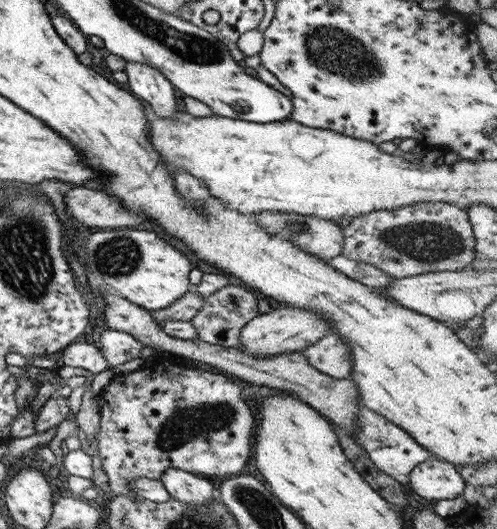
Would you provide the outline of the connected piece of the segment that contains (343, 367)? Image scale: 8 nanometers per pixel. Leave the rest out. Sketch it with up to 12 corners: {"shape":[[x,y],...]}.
{"shape":[[336,333],[302,350],[311,367],[350,379],[351,352]]}

